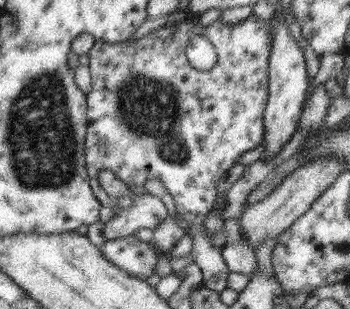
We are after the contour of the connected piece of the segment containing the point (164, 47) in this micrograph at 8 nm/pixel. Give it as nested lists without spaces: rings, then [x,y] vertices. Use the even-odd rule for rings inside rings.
[[[249,16],[238,24],[227,24],[217,19],[212,24],[202,26],[200,23],[194,25],[192,19],[188,19],[184,22],[176,23],[174,35],[167,37],[166,39],[160,39],[156,37],[152,32],[148,35],[136,39],[136,41],[124,41],[121,43],[110,44],[103,40],[96,40],[92,45],[92,48],[88,52],[89,58],[89,70],[91,74],[91,89],[87,96],[87,111],[86,111],[86,142],[85,142],[85,154],[86,154],[86,172],[89,176],[89,183],[94,193],[94,197],[98,200],[98,203],[106,210],[106,213],[114,212],[122,208],[131,208],[134,205],[134,197],[144,195],[146,192],[144,184],[146,180],[158,178],[162,184],[166,187],[166,190],[172,195],[174,199],[174,205],[176,207],[177,214],[183,217],[183,219],[189,224],[188,235],[192,237],[193,249],[191,254],[193,261],[198,264],[203,272],[203,286],[206,289],[213,290],[214,292],[220,293],[226,288],[226,281],[228,280],[228,274],[230,271],[226,266],[225,260],[223,259],[222,253],[213,246],[211,242],[210,231],[203,225],[203,220],[213,210],[213,206],[216,203],[217,196],[217,185],[220,182],[220,178],[223,178],[228,172],[229,168],[232,168],[234,164],[238,162],[238,159],[245,153],[253,148],[256,148],[263,142],[264,138],[264,111],[268,100],[268,83],[269,83],[269,57],[271,54],[271,46],[273,45],[273,38],[270,35],[271,18],[269,20],[258,20],[255,16]],[[194,35],[202,35],[209,38],[209,41],[214,45],[215,52],[217,55],[216,65],[211,70],[197,70],[190,65],[190,62],[186,57],[186,45],[188,44],[189,38]],[[100,170],[110,170],[117,178],[122,180],[133,197],[124,196],[121,198],[114,198],[108,196],[106,191],[102,189],[100,183],[98,183],[98,172]]]

